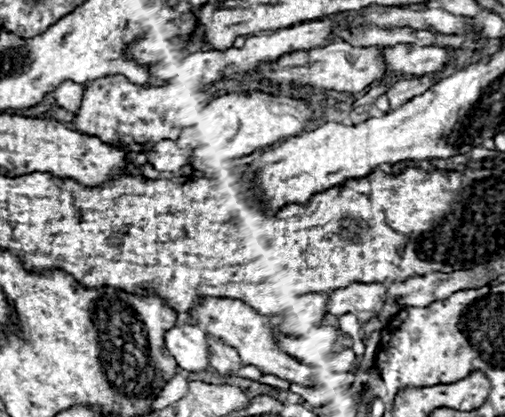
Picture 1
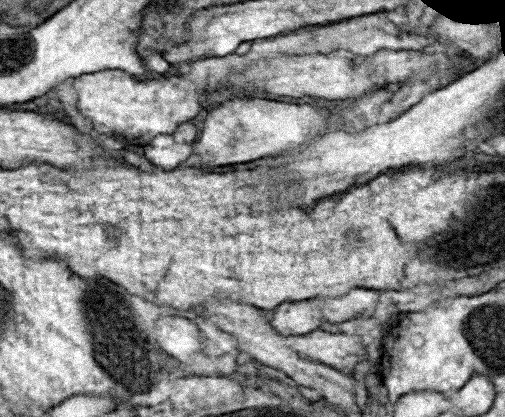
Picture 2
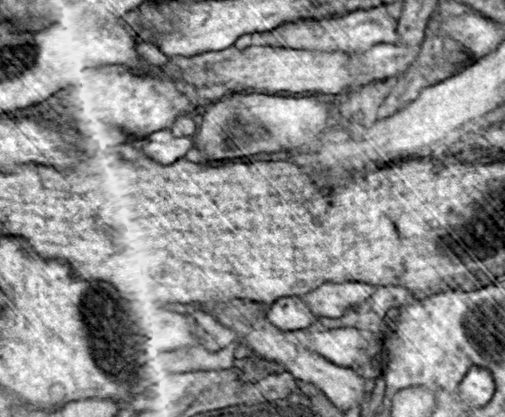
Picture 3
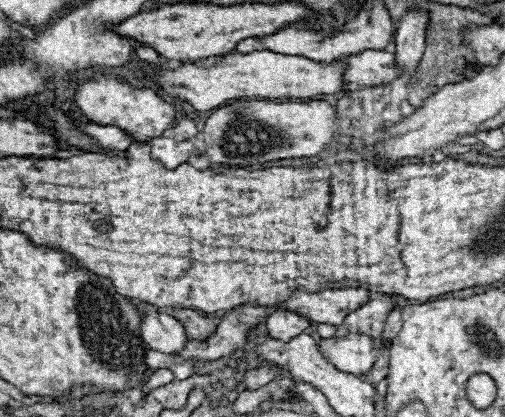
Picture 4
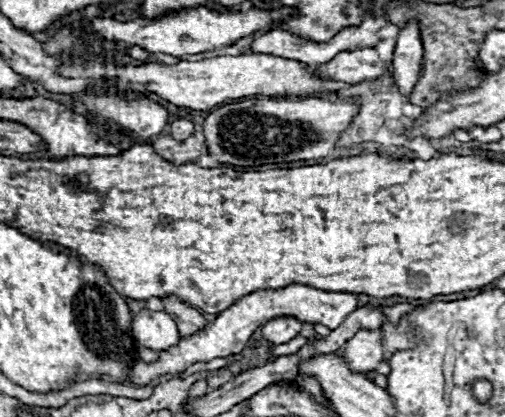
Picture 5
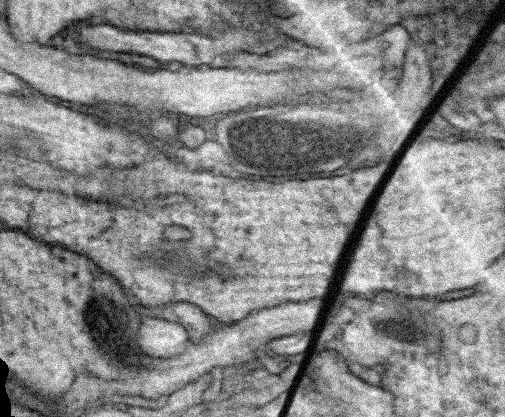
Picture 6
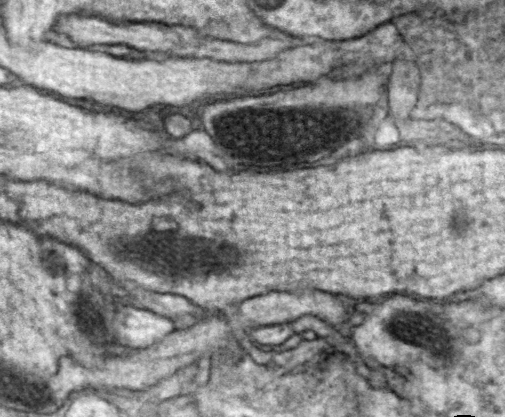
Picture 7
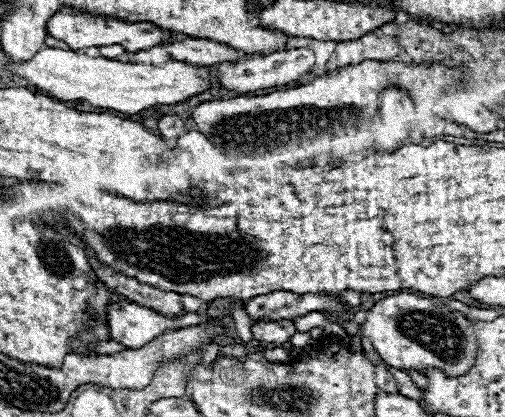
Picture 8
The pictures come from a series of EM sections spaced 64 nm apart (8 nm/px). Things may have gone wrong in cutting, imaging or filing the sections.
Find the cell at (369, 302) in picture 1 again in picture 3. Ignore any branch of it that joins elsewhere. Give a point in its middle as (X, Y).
(331, 301)

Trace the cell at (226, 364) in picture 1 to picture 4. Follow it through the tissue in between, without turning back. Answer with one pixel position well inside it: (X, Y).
(198, 328)

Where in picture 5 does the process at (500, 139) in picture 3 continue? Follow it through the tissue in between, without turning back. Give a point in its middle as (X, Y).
(492, 135)

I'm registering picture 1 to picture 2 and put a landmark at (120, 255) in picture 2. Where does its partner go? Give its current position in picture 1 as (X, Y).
(123, 261)

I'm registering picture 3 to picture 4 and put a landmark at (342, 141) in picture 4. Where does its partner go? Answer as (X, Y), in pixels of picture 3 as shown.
(340, 135)

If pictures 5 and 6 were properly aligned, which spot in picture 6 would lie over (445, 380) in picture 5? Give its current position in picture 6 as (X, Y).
(440, 379)

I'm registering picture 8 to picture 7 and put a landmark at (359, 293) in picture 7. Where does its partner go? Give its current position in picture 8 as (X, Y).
(364, 291)

